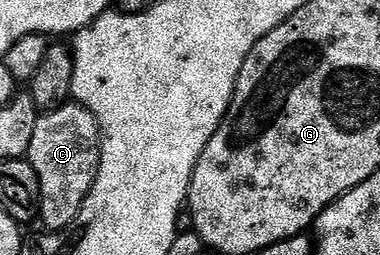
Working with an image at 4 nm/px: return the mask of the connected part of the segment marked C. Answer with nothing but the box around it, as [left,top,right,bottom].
[26,103,100,231]

